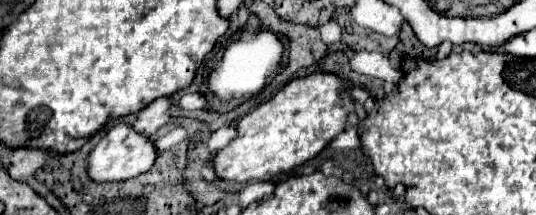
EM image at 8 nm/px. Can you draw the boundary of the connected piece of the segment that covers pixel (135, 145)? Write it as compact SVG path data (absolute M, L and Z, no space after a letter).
M118 124L88 154L88 176L90 180L98 184L100 182L124 182L124 180L136 178L138 174L144 174L146 170L150 170L154 160L156 160L156 150L152 146L152 140L134 132L126 124Z

